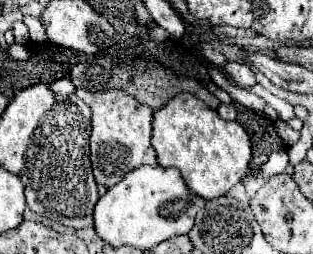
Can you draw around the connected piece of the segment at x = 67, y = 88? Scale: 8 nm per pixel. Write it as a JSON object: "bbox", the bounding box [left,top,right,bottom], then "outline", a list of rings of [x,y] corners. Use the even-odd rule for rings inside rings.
{"bbox":[50,77,74,95],"outline":[[[62,77],[62,79],[54,81],[54,83],[50,85],[50,89],[52,89],[54,93],[62,93],[62,95],[72,95],[72,93],[74,93],[74,85],[72,85],[70,77]]]}

